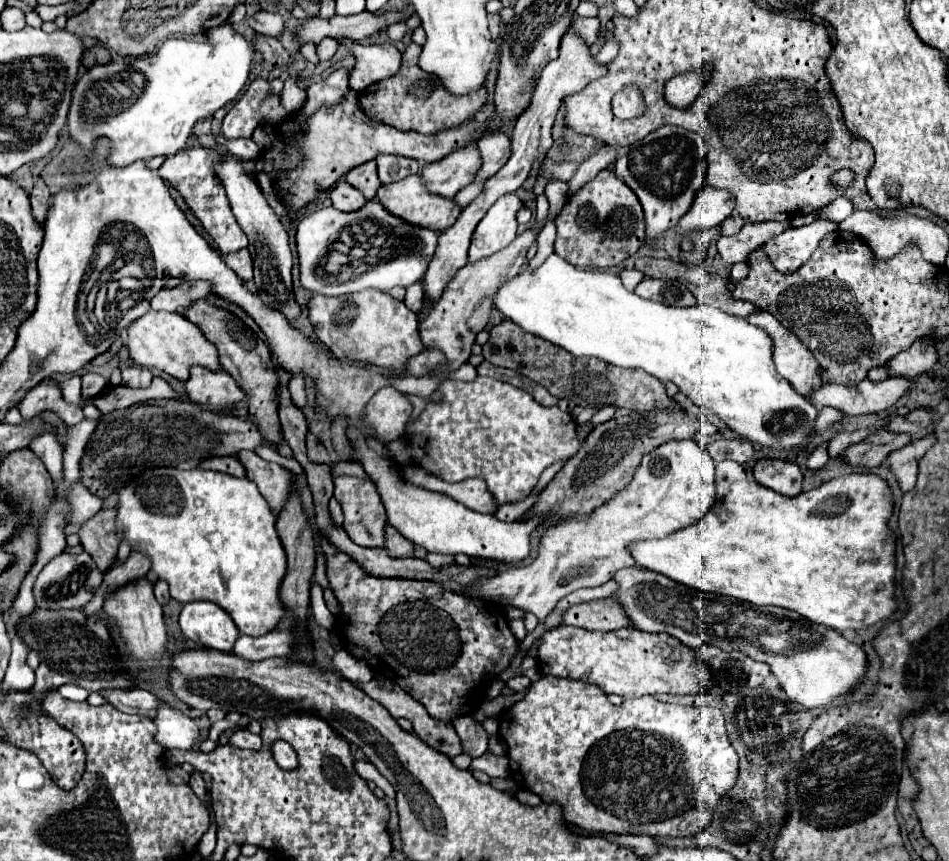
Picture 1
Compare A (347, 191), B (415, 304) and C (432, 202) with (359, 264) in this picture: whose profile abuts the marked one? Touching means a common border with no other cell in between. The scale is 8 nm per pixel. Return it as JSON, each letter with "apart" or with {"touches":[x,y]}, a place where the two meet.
{"A":{"touches":[350,211]},"B":{"touches":[413,284]},"C":{"touches":[402,219]}}

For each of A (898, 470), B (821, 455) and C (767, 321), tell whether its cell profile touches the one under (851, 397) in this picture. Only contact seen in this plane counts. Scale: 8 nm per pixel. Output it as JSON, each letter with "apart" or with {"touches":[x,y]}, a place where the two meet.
{"A":"apart","B":"apart","C":{"touches":[816,389]}}

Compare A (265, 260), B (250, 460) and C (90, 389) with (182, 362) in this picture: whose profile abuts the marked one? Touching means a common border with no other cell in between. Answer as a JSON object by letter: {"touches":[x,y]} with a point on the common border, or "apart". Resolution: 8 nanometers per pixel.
{"A":"apart","B":"apart","C":"apart"}

